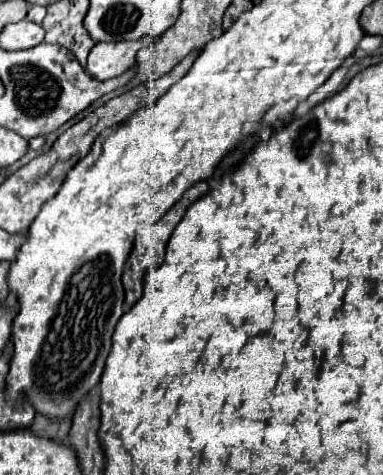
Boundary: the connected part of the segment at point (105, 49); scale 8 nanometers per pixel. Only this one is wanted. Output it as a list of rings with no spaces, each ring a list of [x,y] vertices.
[[[150,38],[140,42],[98,42],[86,60],[86,72],[96,80],[110,80],[126,72],[134,60],[136,52],[144,46],[150,46]]]

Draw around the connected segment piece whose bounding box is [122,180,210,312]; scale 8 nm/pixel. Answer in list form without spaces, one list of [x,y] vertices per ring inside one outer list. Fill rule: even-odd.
[[[202,180],[202,182],[196,182],[190,190],[188,190],[188,192],[186,192],[186,194],[184,194],[184,196],[182,196],[182,198],[180,198],[180,200],[178,200],[178,202],[176,202],[176,204],[174,204],[158,222],[156,222],[156,224],[144,226],[144,228],[138,228],[138,230],[136,230],[134,248],[132,248],[132,252],[130,252],[130,256],[128,256],[126,264],[124,264],[124,274],[122,274],[122,284],[124,284],[124,292],[126,292],[126,298],[124,298],[124,312],[130,310],[132,304],[136,304],[136,300],[142,296],[142,278],[144,278],[148,266],[158,266],[158,264],[162,264],[162,260],[164,260],[164,250],[166,250],[166,244],[168,244],[168,238],[172,236],[174,228],[176,228],[178,222],[182,220],[186,208],[192,204],[194,198],[202,196],[204,190],[210,190],[210,186],[208,186],[206,180]],[[190,190],[194,190],[196,196],[192,196]]]

